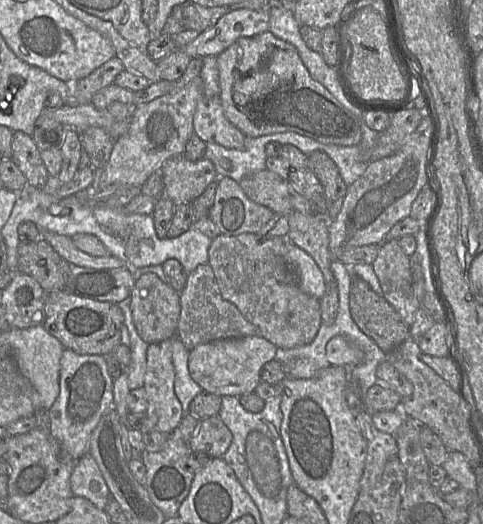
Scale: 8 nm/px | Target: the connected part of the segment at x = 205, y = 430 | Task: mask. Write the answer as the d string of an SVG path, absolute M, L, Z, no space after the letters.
M217 416L203 418L189 442L191 451L204 452L212 458L223 457L231 445L233 435Z

